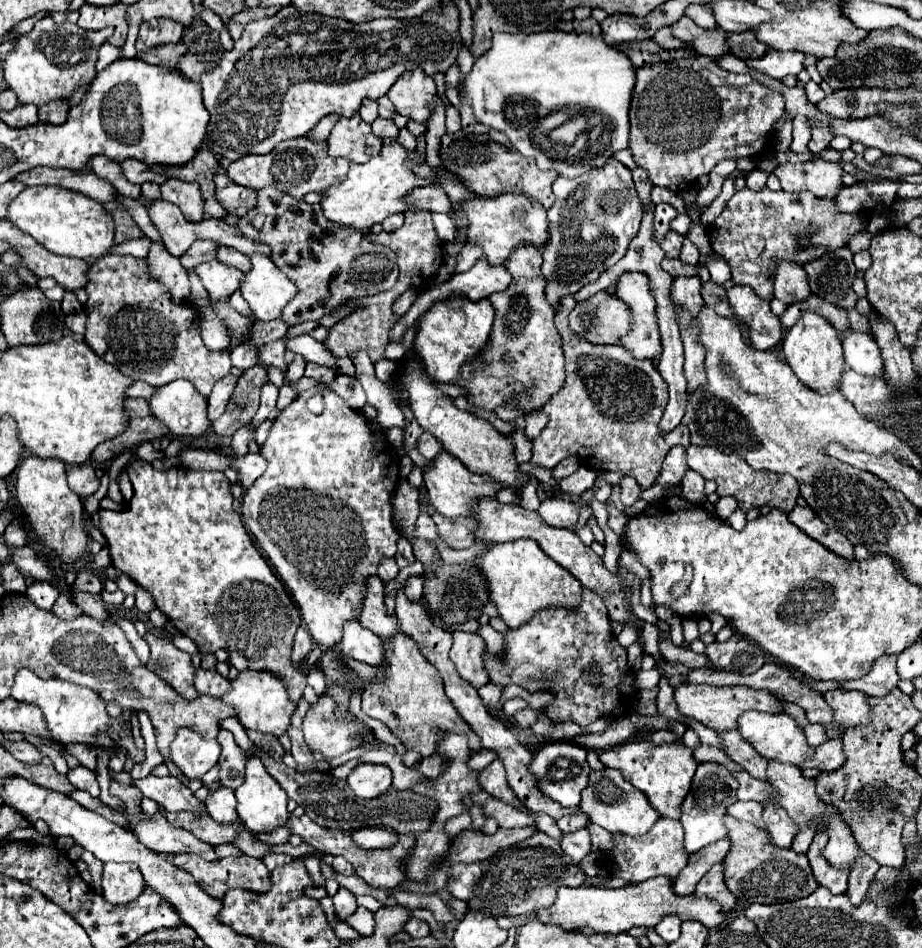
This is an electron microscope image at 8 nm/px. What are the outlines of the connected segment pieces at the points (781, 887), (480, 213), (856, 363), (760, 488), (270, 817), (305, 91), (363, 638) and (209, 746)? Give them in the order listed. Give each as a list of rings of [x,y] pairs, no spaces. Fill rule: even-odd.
[[[725,815],[723,823],[727,827],[731,849],[721,863],[727,889],[737,897],[737,911],[745,909],[751,903],[783,903],[801,899],[807,897],[809,891],[815,891],[815,887],[819,887],[811,875],[811,867],[805,855],[795,855],[795,851],[791,849],[783,851],[779,847],[771,847],[771,843],[767,843],[767,831],[747,821],[737,821],[731,815]]]
[[[501,193],[493,199],[487,199],[487,197],[467,199],[459,207],[451,207],[451,211],[449,211],[449,217],[455,221],[455,227],[457,227],[457,219],[461,213],[467,219],[467,227],[465,227],[467,243],[481,247],[483,255],[493,265],[501,265],[507,259],[507,255],[511,253],[511,247],[517,247],[517,243],[535,243],[535,247],[541,247],[547,241],[545,209],[539,207],[539,203],[527,199],[525,195]],[[515,207],[523,207],[527,211],[527,215],[523,219],[515,219],[513,217]]]
[[[849,327],[841,335],[841,343],[843,343],[843,353],[845,353],[845,365],[849,365],[853,371],[863,373],[863,375],[885,373],[879,347],[875,339],[871,339],[871,335]]]
[[[689,445],[687,447],[687,465],[703,475],[705,479],[715,479],[717,481],[717,495],[733,495],[739,501],[739,507],[747,513],[749,509],[755,507],[775,507],[785,513],[789,513],[795,507],[795,501],[799,497],[799,483],[795,477],[783,473],[773,473],[773,471],[753,471],[745,459],[739,455],[723,455],[715,451],[715,447],[697,447]]]
[[[249,757],[247,763],[247,773],[245,773],[245,781],[239,789],[235,789],[237,795],[237,813],[241,823],[255,833],[271,833],[277,827],[281,827],[283,823],[287,823],[289,819],[289,811],[287,811],[287,793],[281,789],[281,785],[265,771],[263,763],[259,759]]]
[[[453,3],[445,7],[443,15],[427,13],[409,21],[375,19],[359,25],[347,19],[299,13],[295,5],[287,5],[271,17],[247,23],[233,49],[219,61],[217,71],[201,77],[203,101],[211,113],[205,143],[209,151],[227,157],[229,161],[249,153],[267,155],[277,143],[307,135],[307,131],[329,113],[351,117],[359,109],[361,99],[377,99],[385,95],[391,89],[391,83],[411,67],[421,67],[431,77],[445,73],[455,63],[459,43],[459,13]]]
[[[347,621],[343,627],[341,651],[357,661],[379,665],[383,659],[383,641],[373,631],[361,627],[359,621]]]
[[[183,727],[171,743],[171,759],[187,779],[201,779],[219,759],[217,739],[205,739],[201,733]]]

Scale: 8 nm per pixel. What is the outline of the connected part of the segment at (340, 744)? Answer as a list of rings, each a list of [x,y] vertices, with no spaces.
[[[321,695],[317,705],[313,705],[307,711],[301,727],[309,751],[319,753],[323,759],[339,757],[341,753],[359,745],[361,727],[337,721],[333,709],[335,709],[333,699]]]

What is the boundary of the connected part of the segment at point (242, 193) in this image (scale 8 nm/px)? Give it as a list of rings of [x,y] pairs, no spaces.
[[[219,165],[215,171],[215,197],[225,207],[229,215],[241,217],[249,209],[255,207],[255,191],[231,183],[225,169]]]

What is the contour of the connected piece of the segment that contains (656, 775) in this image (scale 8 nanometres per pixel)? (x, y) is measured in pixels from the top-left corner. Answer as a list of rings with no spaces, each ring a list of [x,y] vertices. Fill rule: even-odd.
[[[647,739],[645,741],[627,741],[621,743],[613,749],[607,749],[599,755],[601,763],[613,769],[619,769],[623,773],[623,777],[637,787],[639,791],[645,793],[645,797],[649,799],[651,807],[661,815],[661,817],[669,817],[669,819],[679,819],[681,811],[679,805],[683,803],[695,769],[697,769],[697,761],[693,757],[693,749],[685,747],[685,745],[675,745],[675,743],[663,743],[663,745],[651,745]]]

